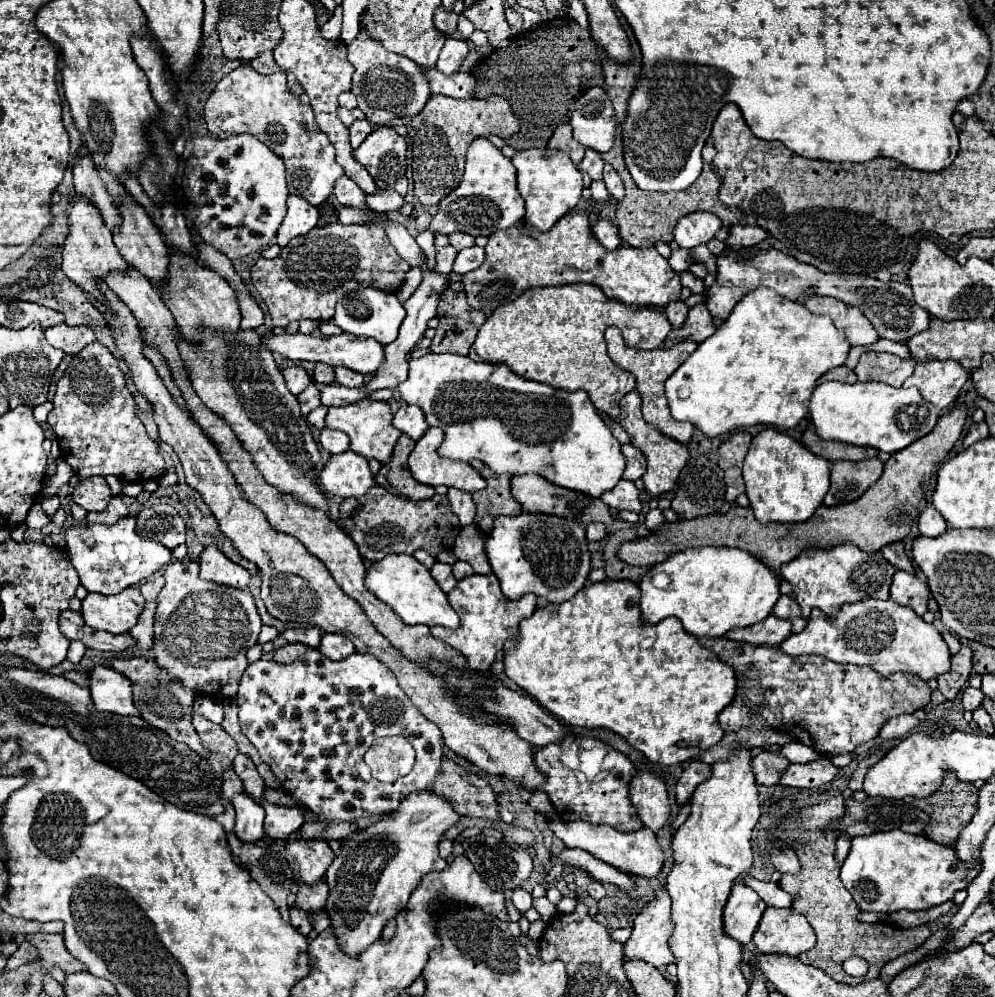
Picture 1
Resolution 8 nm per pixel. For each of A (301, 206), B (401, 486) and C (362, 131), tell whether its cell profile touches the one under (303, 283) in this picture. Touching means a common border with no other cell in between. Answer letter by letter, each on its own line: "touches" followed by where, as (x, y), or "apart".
A: touches (298, 236)
B: apart
C: apart

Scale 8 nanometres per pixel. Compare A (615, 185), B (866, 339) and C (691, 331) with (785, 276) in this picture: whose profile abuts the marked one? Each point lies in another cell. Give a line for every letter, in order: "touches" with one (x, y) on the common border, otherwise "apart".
A: apart
B: touches (848, 306)
C: touches (708, 310)

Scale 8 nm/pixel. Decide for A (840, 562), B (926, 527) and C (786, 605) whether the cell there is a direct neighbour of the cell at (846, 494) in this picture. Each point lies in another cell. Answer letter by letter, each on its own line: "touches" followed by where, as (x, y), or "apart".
A: apart
B: apart
C: apart

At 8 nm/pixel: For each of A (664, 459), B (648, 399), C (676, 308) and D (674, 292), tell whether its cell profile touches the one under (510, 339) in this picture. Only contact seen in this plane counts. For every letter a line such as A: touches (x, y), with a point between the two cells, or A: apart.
A: touches (620, 401)
B: touches (628, 346)
C: touches (667, 319)
D: touches (578, 282)

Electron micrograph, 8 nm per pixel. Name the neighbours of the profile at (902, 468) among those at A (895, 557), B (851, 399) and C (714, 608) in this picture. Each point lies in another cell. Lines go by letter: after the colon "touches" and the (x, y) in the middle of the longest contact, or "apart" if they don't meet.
A: touches (889, 544)
B: touches (920, 437)
C: touches (723, 547)

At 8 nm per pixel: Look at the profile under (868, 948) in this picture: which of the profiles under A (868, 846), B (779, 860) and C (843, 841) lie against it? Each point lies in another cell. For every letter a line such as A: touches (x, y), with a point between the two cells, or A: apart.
A: touches (848, 891)
B: touches (798, 862)
C: touches (836, 850)

